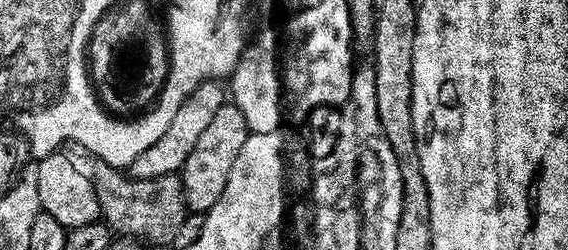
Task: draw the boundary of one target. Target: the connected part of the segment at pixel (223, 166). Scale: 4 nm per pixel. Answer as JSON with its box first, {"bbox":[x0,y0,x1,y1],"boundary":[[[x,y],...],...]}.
{"bbox":[179,104,249,215],"boundary":[[[226,104],[219,108],[219,112],[215,112],[215,120],[207,124],[191,156],[187,156],[179,171],[185,205],[192,213],[204,215],[215,204],[215,200],[223,196],[223,188],[227,188],[227,176],[231,176],[231,168],[235,165],[235,156],[239,156],[239,148],[243,148],[249,136],[247,120],[243,120],[243,112],[239,112],[237,106]]]}

